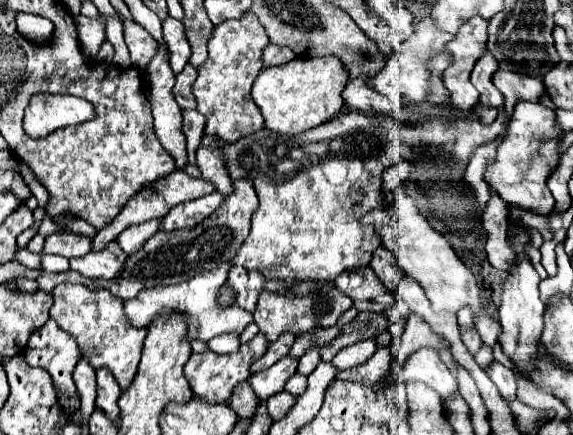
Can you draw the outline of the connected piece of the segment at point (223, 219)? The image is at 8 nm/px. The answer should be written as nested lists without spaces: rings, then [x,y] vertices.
[[[249,178],[235,180],[235,190],[231,196],[223,200],[219,210],[209,216],[205,222],[209,224],[199,224],[191,230],[175,230],[175,232],[157,232],[143,250],[137,254],[129,256],[125,262],[125,270],[119,280],[107,282],[107,280],[89,280],[81,278],[75,270],[61,272],[61,274],[51,274],[51,272],[41,272],[41,278],[37,280],[39,288],[45,292],[51,292],[57,284],[61,282],[73,282],[73,284],[85,284],[87,288],[107,288],[113,296],[121,300],[135,298],[139,290],[149,288],[149,286],[159,286],[159,284],[177,284],[183,280],[189,280],[191,276],[215,268],[219,262],[227,262],[235,256],[235,250],[239,250],[239,244],[247,238],[249,226],[251,226],[251,216],[257,210],[257,194],[253,188],[253,182]]]

